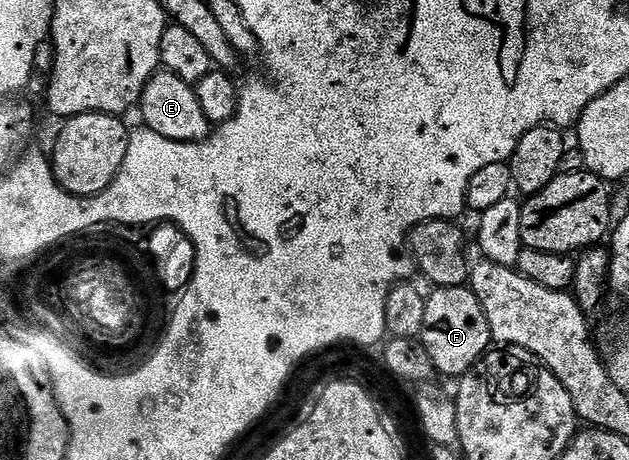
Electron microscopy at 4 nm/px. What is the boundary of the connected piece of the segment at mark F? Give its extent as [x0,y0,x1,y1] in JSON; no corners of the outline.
[420,285,493,376]

